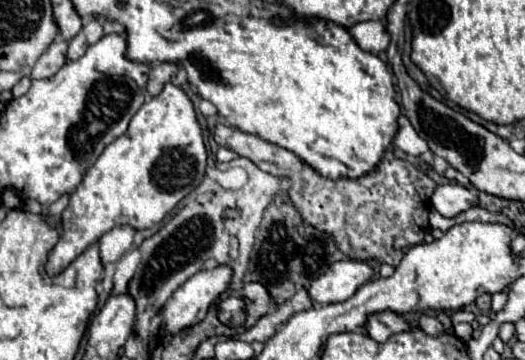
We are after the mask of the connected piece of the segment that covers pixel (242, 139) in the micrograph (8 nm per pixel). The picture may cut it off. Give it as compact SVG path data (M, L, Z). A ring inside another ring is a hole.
M220 122L216 126L214 132L214 140L224 146L234 150L238 156L248 158L250 162L254 162L260 170L284 178L288 182L288 198L292 202L292 206L300 212L302 220L308 222L310 226L314 226L320 232L326 232L334 238L334 244L340 252L344 252L348 258L354 260L378 260L380 264L390 264L390 266L398 266L404 252L416 244L420 244L424 240L426 228L430 228L428 216L430 216L430 194L434 192L436 184L418 168L410 166L408 162L400 162L400 158L394 156L386 156L380 164L380 168L368 176L362 176L360 180L328 180L318 176L316 172L312 172L312 168L308 168L304 162L300 162L300 158L280 146L268 144L264 140L260 140L258 136L246 134L238 128L228 126L226 122Z

